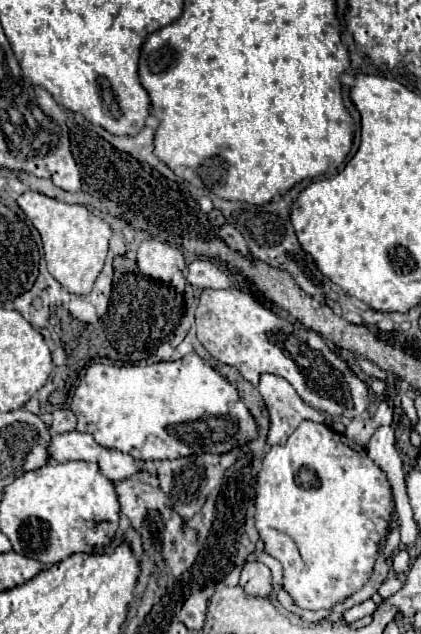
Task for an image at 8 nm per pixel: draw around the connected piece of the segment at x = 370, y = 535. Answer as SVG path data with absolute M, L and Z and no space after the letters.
M302 422L292 436L288 438L288 442L284 446L272 446L270 452L264 456L262 462L262 470L258 472L256 478L256 528L260 538L266 544L266 552L274 558L278 558L282 562L284 568L284 590L296 600L296 604L300 608L306 610L322 610L322 608L332 608L334 604L338 604L338 600L344 600L346 596L354 594L358 588L362 588L362 584L366 584L366 580L370 578L370 572L374 568L374 560L378 558L378 540L382 540L382 536L386 532L390 532L394 526L398 526L398 520L390 520L390 512L394 510L394 502L392 502L392 490L390 490L390 482L386 478L386 474L368 458L366 450L358 444L352 444L344 434L334 432L332 428L328 428L326 424L316 424L316 422Z

